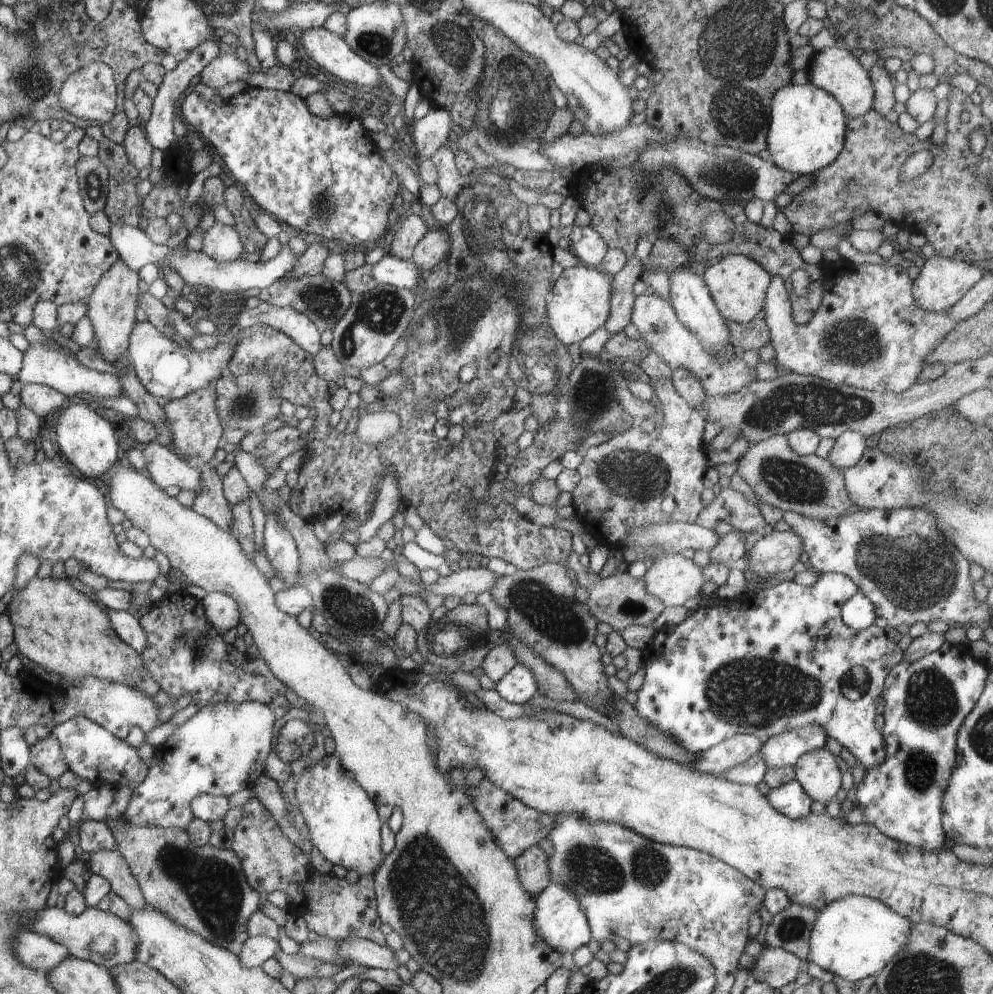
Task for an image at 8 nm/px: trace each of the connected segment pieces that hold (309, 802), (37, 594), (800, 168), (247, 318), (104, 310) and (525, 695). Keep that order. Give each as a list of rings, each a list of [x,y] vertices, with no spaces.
[[[336,754],[326,755],[320,762],[305,768],[296,786],[296,802],[309,828],[309,841],[328,862],[354,870],[360,877],[372,877],[381,867],[385,858],[381,849],[383,820],[377,804],[356,778],[344,770]]]
[[[33,577],[25,588],[9,595],[6,613],[14,629],[18,652],[55,672],[60,678],[81,683],[90,677],[130,685],[155,696],[161,685],[146,668],[142,657],[118,636],[116,629],[96,602],[78,592],[68,577]]]
[[[790,83],[774,93],[770,110],[767,160],[771,163],[800,177],[814,175],[840,156],[844,148],[848,117],[829,92],[810,83]]]
[[[260,301],[258,306],[252,308],[242,307],[240,314],[238,314],[233,321],[233,326],[240,330],[254,327],[258,324],[266,325],[274,328],[274,330],[283,332],[300,346],[303,351],[306,351],[312,356],[318,354],[323,347],[321,345],[321,332],[318,330],[318,327],[305,314],[302,314],[293,308],[274,306],[269,302]]]
[[[121,258],[110,267],[108,272],[97,284],[92,295],[87,300],[87,317],[96,329],[98,354],[104,360],[113,362],[126,354],[130,344],[130,335],[138,324],[138,308],[142,308],[142,284],[146,284],[138,271],[131,269]]]
[[[518,663],[511,668],[495,685],[496,692],[508,702],[524,705],[537,692],[534,673],[526,665]]]

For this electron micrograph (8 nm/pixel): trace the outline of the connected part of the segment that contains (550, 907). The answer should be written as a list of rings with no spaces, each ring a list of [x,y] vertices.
[[[550,883],[535,898],[535,911],[533,912],[533,927],[536,934],[558,954],[572,954],[580,946],[586,946],[591,940],[591,930],[586,915],[582,912],[579,900],[569,889],[562,884]]]

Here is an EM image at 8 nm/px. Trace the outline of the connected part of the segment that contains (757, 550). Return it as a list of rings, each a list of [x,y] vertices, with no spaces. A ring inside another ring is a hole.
[[[774,529],[770,535],[765,533],[763,535],[763,538],[758,540],[752,550],[748,552],[750,566],[761,579],[780,578],[781,572],[792,569],[792,566],[798,562],[798,558],[802,556],[802,552],[805,551],[802,538],[791,530],[778,531]]]

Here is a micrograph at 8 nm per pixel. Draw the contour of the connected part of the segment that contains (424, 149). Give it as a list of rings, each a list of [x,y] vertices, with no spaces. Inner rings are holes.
[[[437,106],[420,120],[414,121],[411,137],[417,157],[431,158],[439,148],[446,147],[454,138],[452,126],[455,123],[447,109]]]

